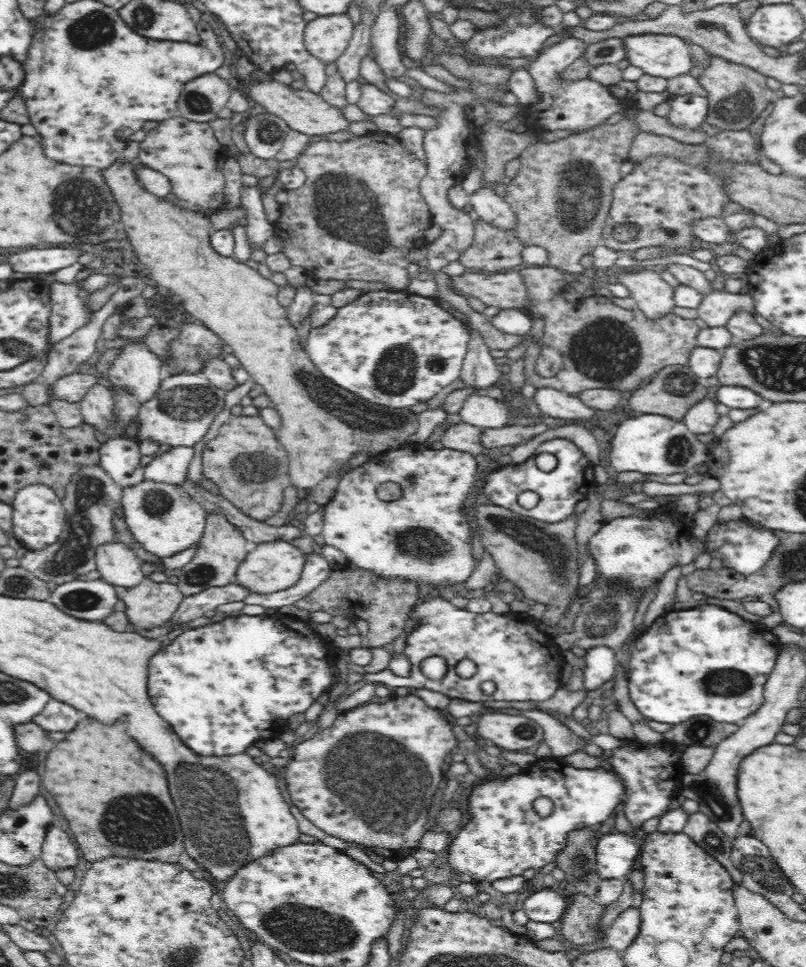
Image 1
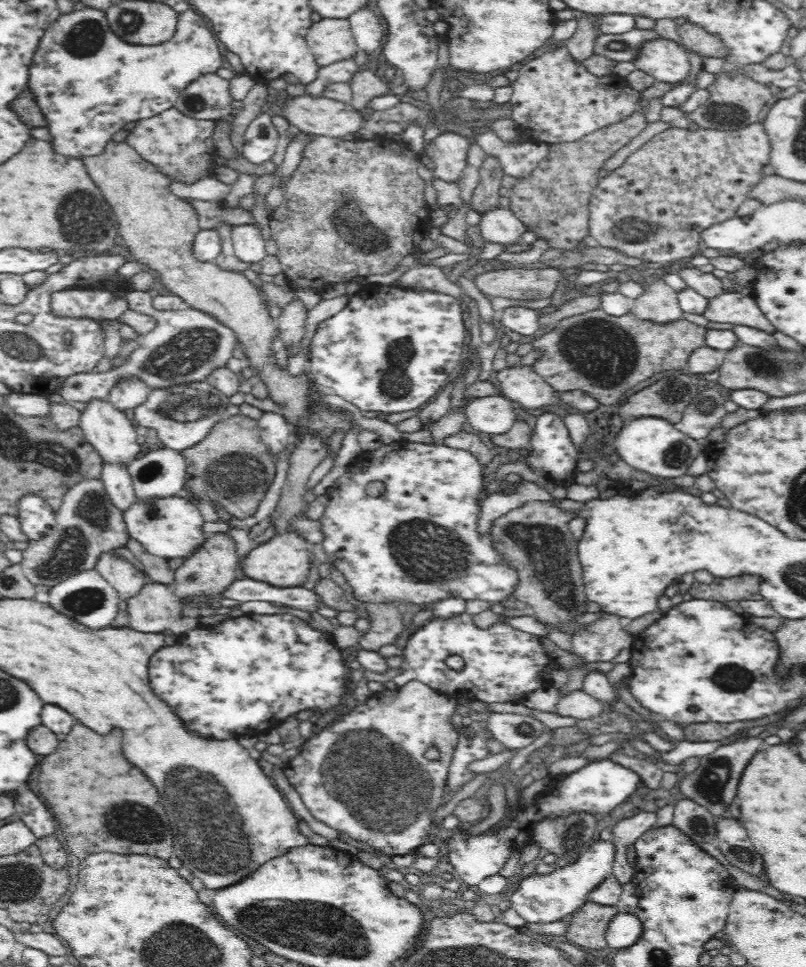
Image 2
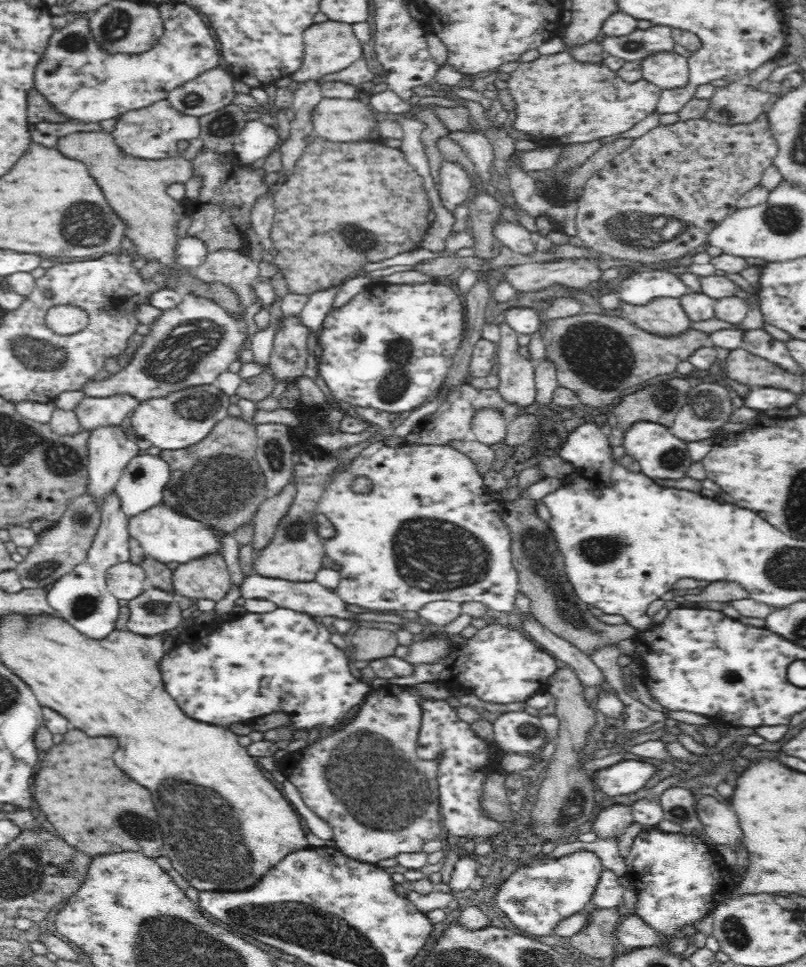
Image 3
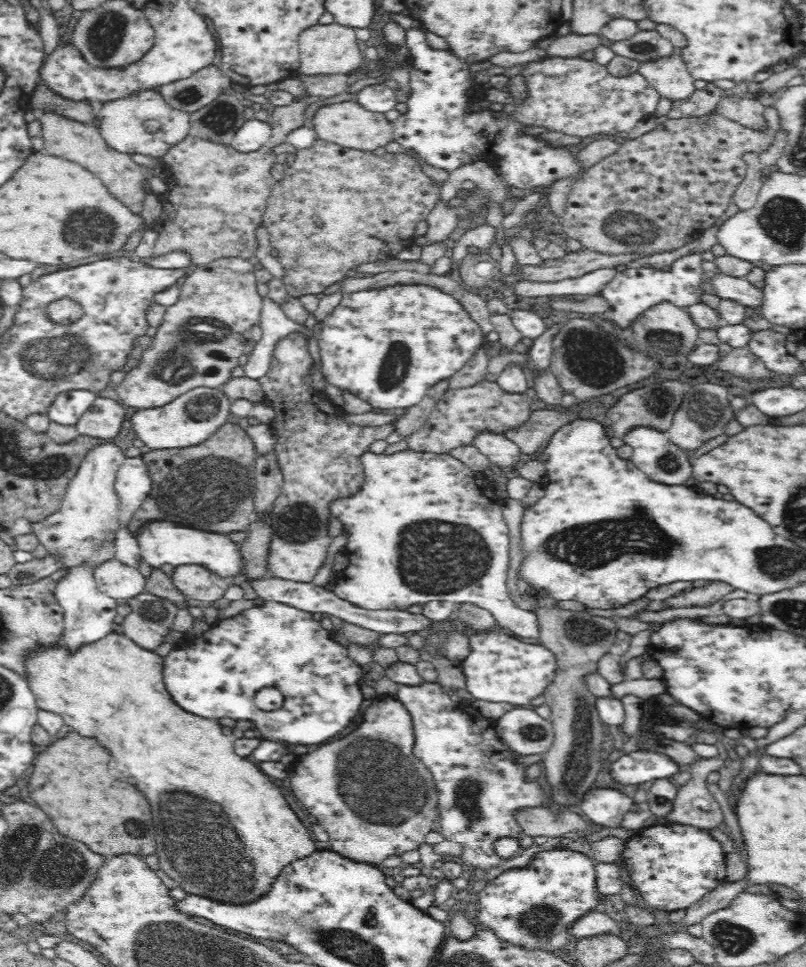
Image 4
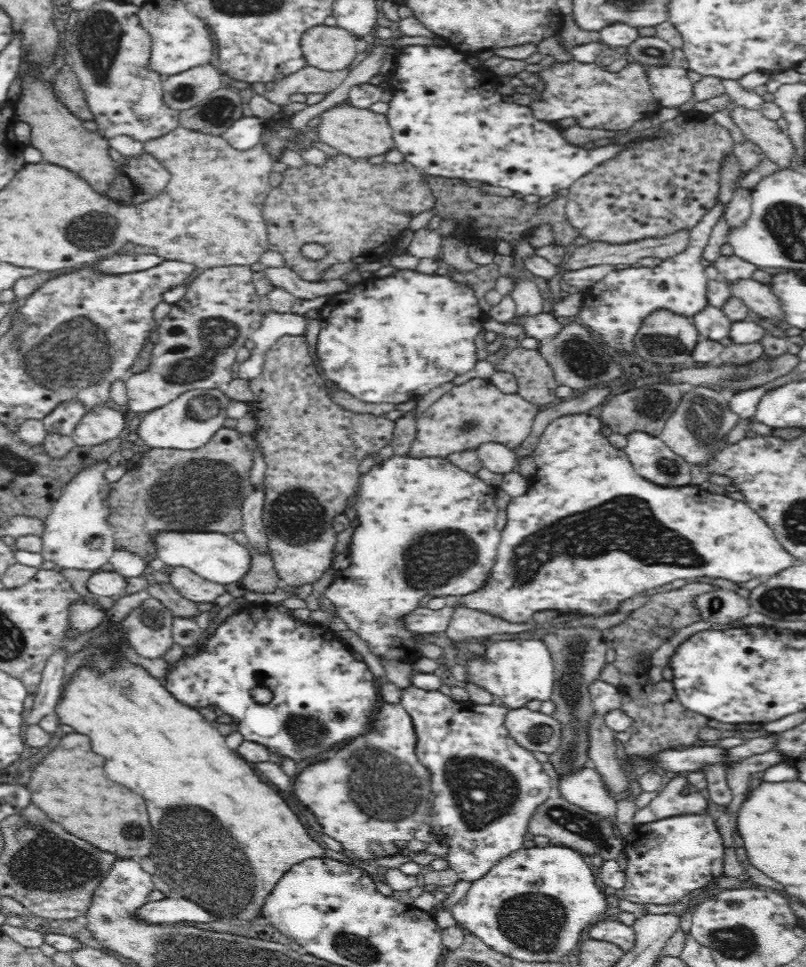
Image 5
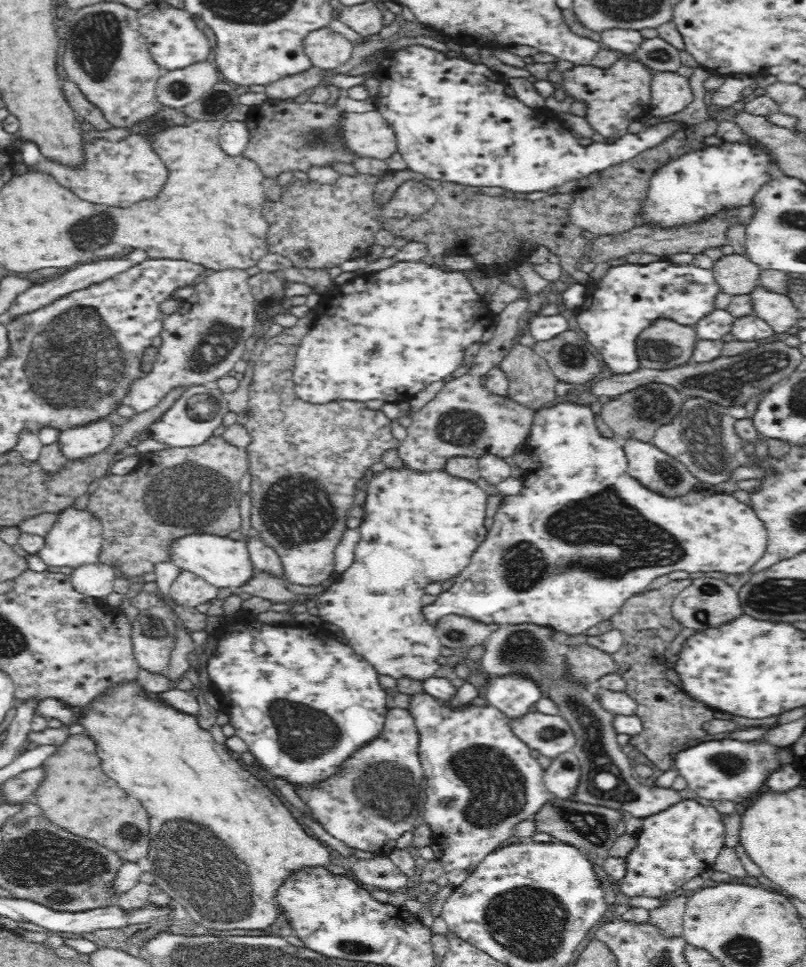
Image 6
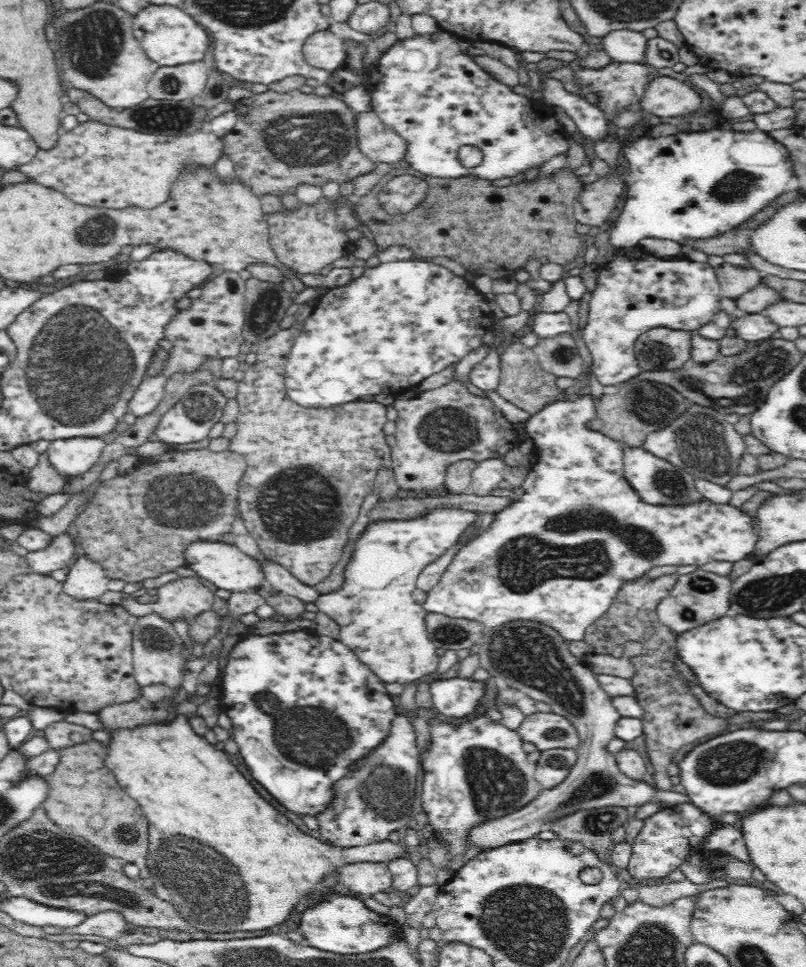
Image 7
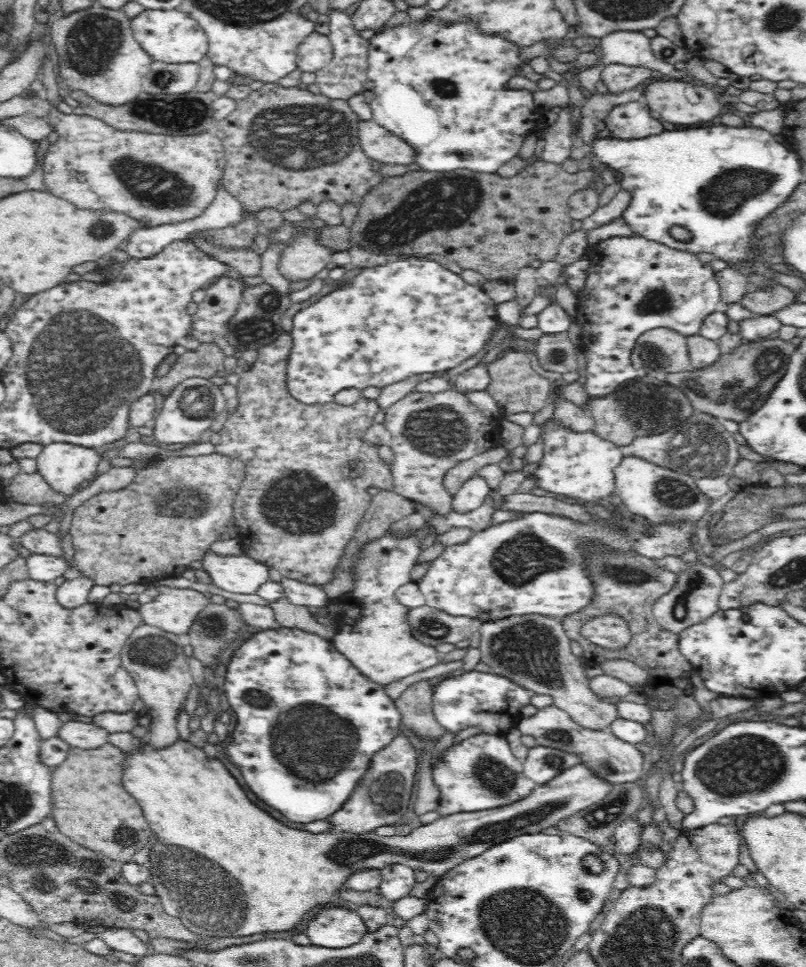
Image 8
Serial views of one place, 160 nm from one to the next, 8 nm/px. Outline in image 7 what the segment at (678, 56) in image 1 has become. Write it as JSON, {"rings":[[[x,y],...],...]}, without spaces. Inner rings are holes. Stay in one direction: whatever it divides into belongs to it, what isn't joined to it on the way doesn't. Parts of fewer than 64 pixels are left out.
{"rings":[[[657,74],[647,85],[639,103],[644,110],[662,118],[690,116],[704,107],[698,92],[694,92],[685,82]]]}

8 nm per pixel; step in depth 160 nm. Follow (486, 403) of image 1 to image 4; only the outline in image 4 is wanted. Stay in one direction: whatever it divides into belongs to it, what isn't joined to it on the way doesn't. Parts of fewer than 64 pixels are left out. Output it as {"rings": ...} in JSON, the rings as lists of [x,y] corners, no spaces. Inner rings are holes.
{"rings":[[[482,434],[473,445],[488,459],[489,466],[510,468],[519,462],[521,452],[518,445],[505,435]]]}

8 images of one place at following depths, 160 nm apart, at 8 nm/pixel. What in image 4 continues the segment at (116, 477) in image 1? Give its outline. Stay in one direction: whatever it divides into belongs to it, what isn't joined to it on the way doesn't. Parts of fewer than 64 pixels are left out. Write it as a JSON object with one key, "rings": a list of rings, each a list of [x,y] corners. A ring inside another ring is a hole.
{"rings":[[[76,567],[68,571],[69,573],[57,582],[55,595],[63,608],[63,631],[58,649],[71,655],[76,654],[82,646],[92,644],[113,632],[117,603],[113,598],[96,590],[96,583],[92,579],[93,570],[90,567]]]}

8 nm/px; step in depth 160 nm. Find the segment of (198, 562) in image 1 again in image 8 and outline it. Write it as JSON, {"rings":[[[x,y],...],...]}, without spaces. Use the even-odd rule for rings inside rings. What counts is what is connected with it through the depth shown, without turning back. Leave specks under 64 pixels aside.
{"rings":[[[158,587],[158,596],[151,602],[141,604],[138,611],[146,625],[156,627],[173,635],[188,634],[194,619],[210,601],[193,589]]]}

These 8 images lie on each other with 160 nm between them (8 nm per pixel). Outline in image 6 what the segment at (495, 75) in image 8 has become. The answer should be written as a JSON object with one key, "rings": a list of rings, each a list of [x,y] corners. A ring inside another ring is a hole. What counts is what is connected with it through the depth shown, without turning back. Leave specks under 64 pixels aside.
{"rings":[[[423,45],[403,47],[388,55],[383,66],[374,75],[380,82],[378,94],[373,96],[375,110],[380,112],[395,132],[398,152],[408,169],[420,172],[432,180],[480,188],[500,186],[514,193],[546,191],[570,180],[583,179],[622,164],[685,128],[685,124],[680,121],[657,121],[648,123],[639,133],[625,134],[615,142],[592,143],[585,147],[578,143],[571,131],[562,132],[560,126],[556,126],[556,138],[554,128],[544,128],[548,118],[544,107],[536,110],[518,97],[508,96],[505,92],[507,85],[497,80],[489,80],[486,70],[490,70],[486,65],[478,68],[470,61],[446,57],[441,51]]]}

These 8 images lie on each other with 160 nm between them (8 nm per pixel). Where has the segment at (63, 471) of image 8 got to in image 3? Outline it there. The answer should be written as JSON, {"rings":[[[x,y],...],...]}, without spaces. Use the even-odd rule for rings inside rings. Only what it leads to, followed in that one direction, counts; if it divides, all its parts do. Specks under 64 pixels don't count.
{"rings":[[[114,395],[106,398],[88,397],[82,406],[76,408],[75,416],[78,418],[81,430],[91,433],[99,428],[120,427],[124,418],[129,417],[140,403],[128,395]]]}

